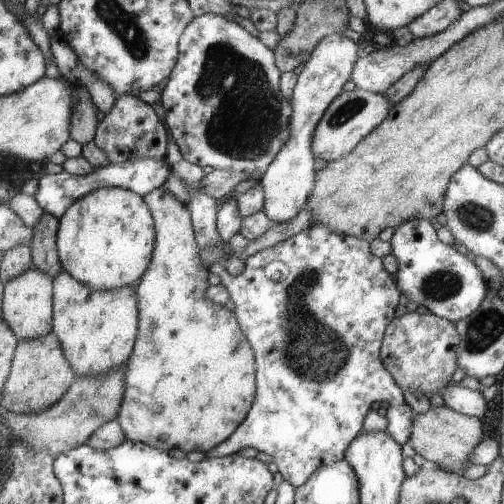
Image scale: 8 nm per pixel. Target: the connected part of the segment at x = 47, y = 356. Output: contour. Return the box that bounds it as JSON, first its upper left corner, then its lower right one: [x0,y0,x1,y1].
[1,331,78,413]

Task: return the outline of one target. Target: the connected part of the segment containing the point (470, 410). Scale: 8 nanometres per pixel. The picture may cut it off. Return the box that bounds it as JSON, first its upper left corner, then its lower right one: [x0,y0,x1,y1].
[442,386,488,418]

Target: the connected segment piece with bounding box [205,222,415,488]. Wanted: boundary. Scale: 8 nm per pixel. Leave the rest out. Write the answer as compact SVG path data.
M320 222L320 224L313 224L310 228L286 240L282 240L282 242L278 242L276 246L264 248L264 250L248 256L245 260L244 270L238 276L228 274L223 261L214 262L210 266L205 263L205 267L210 273L220 276L224 288L228 290L230 300L235 304L234 312L237 315L239 324L251 341L251 345L255 348L255 358L258 366L256 369L256 386L258 388L256 389L254 404L251 406L250 412L239 428L226 441L211 448L206 453L206 457L223 457L237 453L242 448L250 446L250 448L256 448L258 452L266 452L278 466L278 472L282 474L283 480L289 482L294 488L300 488L315 470L327 464L342 461L346 457L346 452L350 448L351 442L355 440L360 430L363 430L363 420L367 417L372 402L381 402L383 405L387 405L388 434L392 434L392 438L401 447L404 443L409 442L412 426L414 426L415 412L408 406L404 389L395 381L395 377L387 369L382 357L383 338L386 336L387 326L394 321L394 316L396 316L400 290L398 290L398 284L394 284L392 274L388 274L384 270L380 258L372 254L368 241L348 236L348 234L340 234L338 230L332 230L326 222Z

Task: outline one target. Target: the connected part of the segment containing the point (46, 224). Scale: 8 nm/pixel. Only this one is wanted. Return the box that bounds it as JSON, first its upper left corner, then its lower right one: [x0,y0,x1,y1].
[32,211,65,278]

